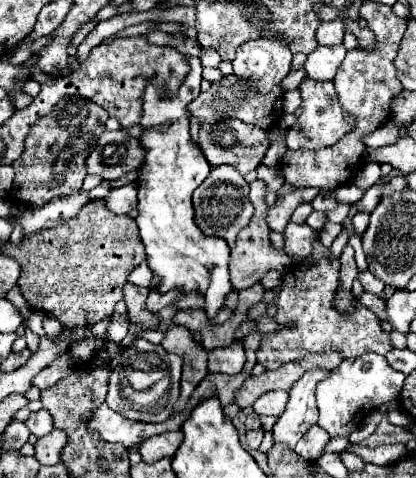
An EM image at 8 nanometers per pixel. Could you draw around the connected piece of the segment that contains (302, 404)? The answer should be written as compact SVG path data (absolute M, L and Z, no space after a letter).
M328 370L324 372L306 372L296 384L294 388L290 390L290 400L286 404L286 410L282 412L282 416L278 418L278 422L274 424L274 430L272 430L272 436L274 436L274 444L284 444L286 448L294 448L296 442L302 438L302 434L312 426L316 424L316 400L314 400L314 388L320 380L324 380L324 376L328 374Z

